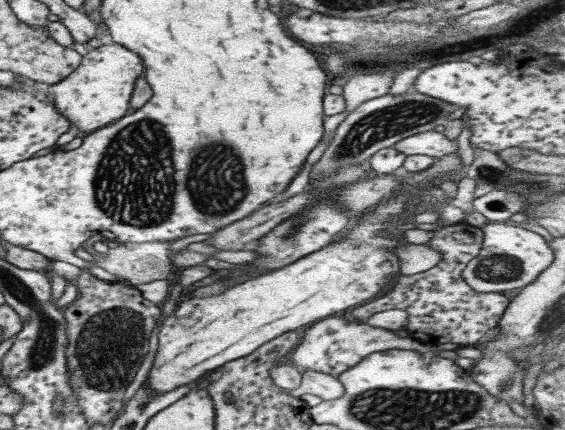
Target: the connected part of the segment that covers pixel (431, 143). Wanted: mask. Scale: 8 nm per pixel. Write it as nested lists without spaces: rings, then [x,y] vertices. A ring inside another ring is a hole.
[[[435,130],[410,135],[391,146],[406,156],[429,155],[434,160],[452,152],[457,153],[455,140],[448,140]]]

